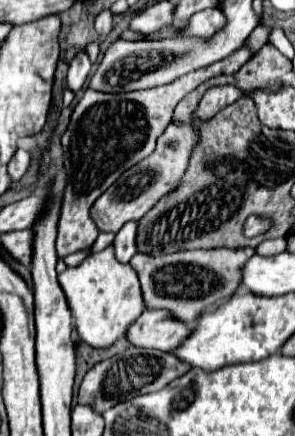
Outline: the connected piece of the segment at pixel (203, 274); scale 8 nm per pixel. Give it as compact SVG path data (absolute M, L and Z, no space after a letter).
M211 248L181 250L173 254L149 256L137 252L131 266L137 270L147 308L165 308L175 318L195 324L203 310L227 302L241 284L245 262L255 256L255 248Z

